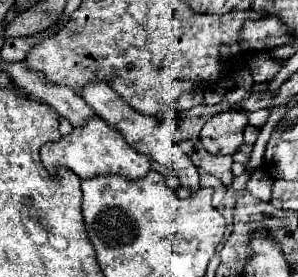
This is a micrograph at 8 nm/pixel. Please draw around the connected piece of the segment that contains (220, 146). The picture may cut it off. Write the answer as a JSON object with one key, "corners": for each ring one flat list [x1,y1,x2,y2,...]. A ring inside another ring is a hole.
{"corners":[[226,110,212,116,202,132,200,142,210,154,234,154,240,144,244,144,242,134,248,124,246,110]]}

